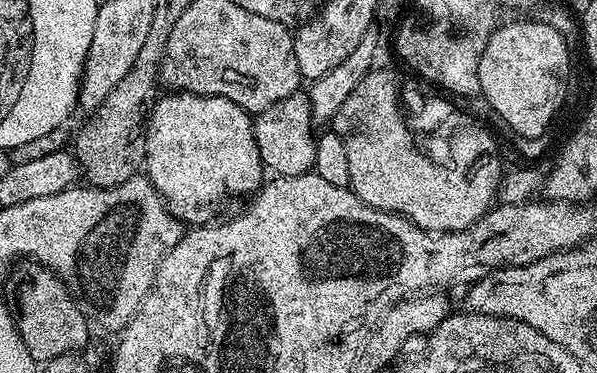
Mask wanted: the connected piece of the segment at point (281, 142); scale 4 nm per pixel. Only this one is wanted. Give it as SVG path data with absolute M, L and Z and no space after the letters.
M297 92L286 96L286 100L278 100L270 104L270 108L255 115L252 127L254 140L258 144L258 152L262 156L265 167L273 175L282 178L302 176L312 170L318 134L317 131L312 131L314 123L307 93Z

